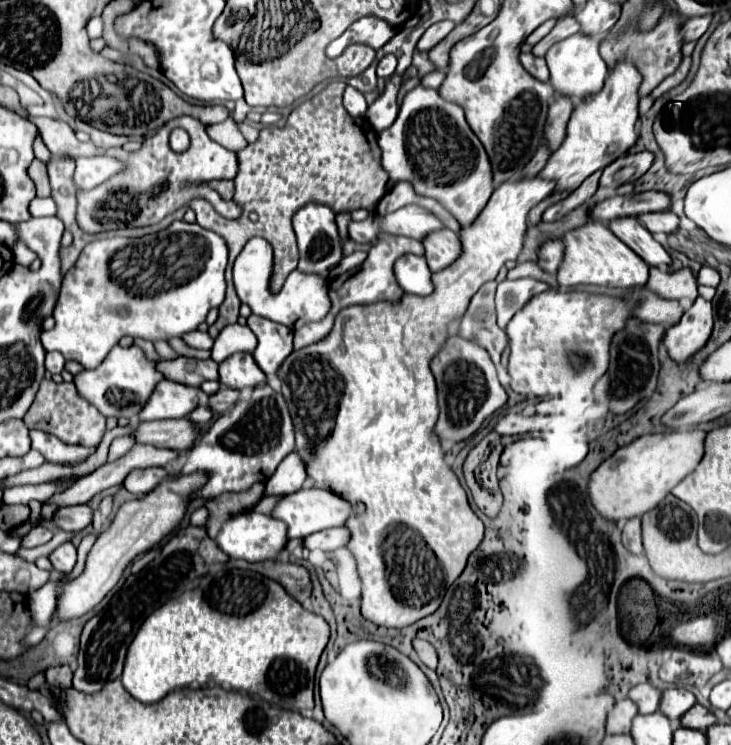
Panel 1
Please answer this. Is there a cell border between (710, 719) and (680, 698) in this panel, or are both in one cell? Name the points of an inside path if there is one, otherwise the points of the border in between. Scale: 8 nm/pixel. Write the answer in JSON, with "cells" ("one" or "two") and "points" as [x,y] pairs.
{"cells":"two","points":[[681,726],[681,718],[685,716],[685,714],[688,711],[690,711],[690,709],[692,709],[692,707],[696,705],[697,702]]}

